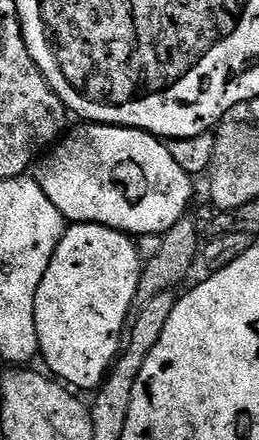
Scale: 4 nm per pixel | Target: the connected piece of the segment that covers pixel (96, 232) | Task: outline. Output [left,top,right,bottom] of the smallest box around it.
[36,222,144,392]

